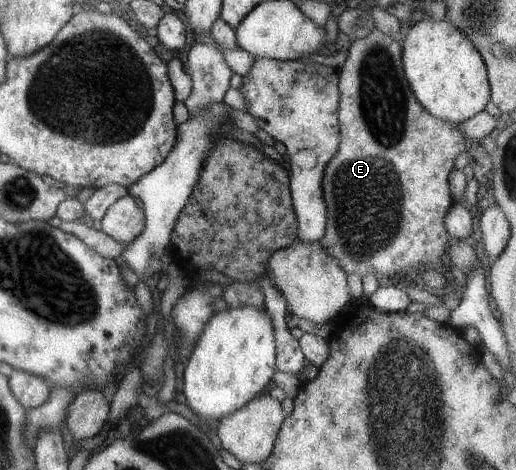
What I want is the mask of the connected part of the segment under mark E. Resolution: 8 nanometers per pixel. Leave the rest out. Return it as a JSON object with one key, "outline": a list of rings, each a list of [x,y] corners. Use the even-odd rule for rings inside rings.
{"outline":[[[375,28],[362,39],[355,39],[347,51],[347,57],[343,66],[337,70],[339,73],[339,122],[341,142],[335,156],[326,166],[322,191],[324,201],[327,207],[326,231],[321,238],[320,243],[328,250],[334,259],[338,260],[341,268],[347,274],[355,272],[361,278],[368,272],[373,272],[379,280],[387,282],[393,280],[394,276],[407,274],[407,277],[413,277],[417,272],[423,274],[428,264],[440,260],[445,250],[449,248],[449,242],[452,240],[450,234],[444,229],[443,219],[448,208],[453,205],[453,197],[448,181],[449,173],[454,169],[453,161],[459,156],[467,146],[466,136],[459,126],[455,126],[451,121],[438,119],[433,116],[427,109],[416,99],[411,85],[408,83],[404,74],[402,61],[402,42],[393,38],[387,33],[381,32]]]}

